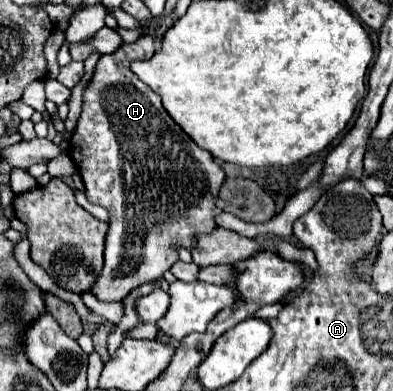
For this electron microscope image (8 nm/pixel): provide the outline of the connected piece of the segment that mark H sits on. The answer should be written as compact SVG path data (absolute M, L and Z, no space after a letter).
M158 27L142 33L134 43L122 43L116 53L102 55L98 59L94 75L84 91L82 115L70 137L70 157L86 185L88 201L110 213L104 269L90 289L96 299L104 303L124 301L140 285L160 279L164 271L178 261L174 245L192 249L194 235L216 229L214 217L222 213L216 207L216 197L220 185L224 183L224 171L214 163L214 157L208 151L192 143L192 139L172 121L172 117L168 117L160 97L138 77L134 77L134 73L130 73L132 61L152 57L156 31Z

